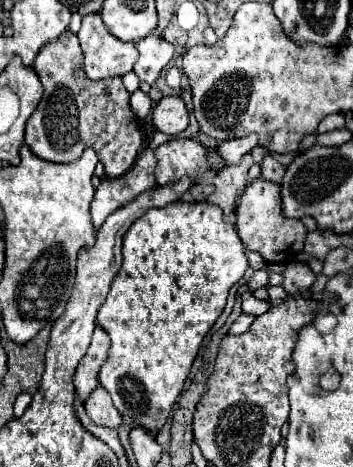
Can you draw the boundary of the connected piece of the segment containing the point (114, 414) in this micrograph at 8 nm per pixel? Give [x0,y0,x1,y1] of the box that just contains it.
[84,385,122,427]

